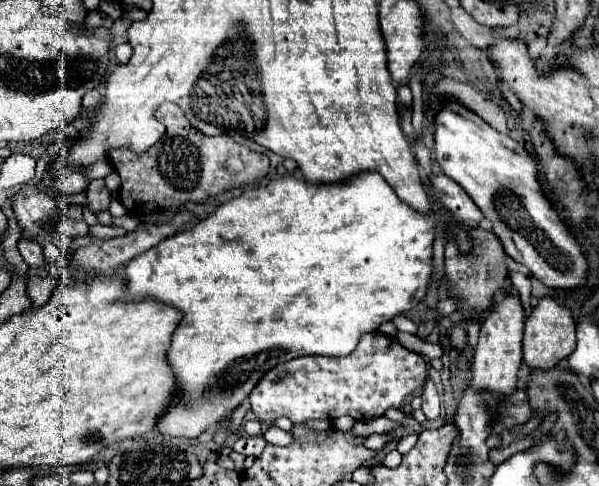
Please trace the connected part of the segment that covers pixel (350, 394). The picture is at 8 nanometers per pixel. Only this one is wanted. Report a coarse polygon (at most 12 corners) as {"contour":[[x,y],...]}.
{"contour":[[374,331],[344,359],[276,365],[250,393],[272,425],[402,407],[428,367]]}

